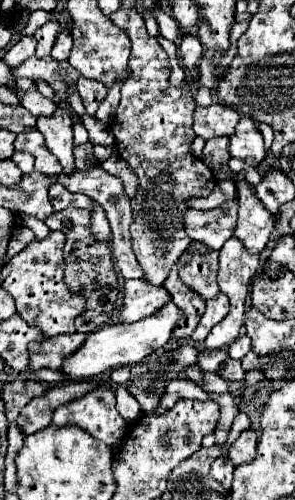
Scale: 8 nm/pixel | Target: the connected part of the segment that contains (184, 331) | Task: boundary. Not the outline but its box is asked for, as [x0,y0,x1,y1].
[163,250,205,339]

